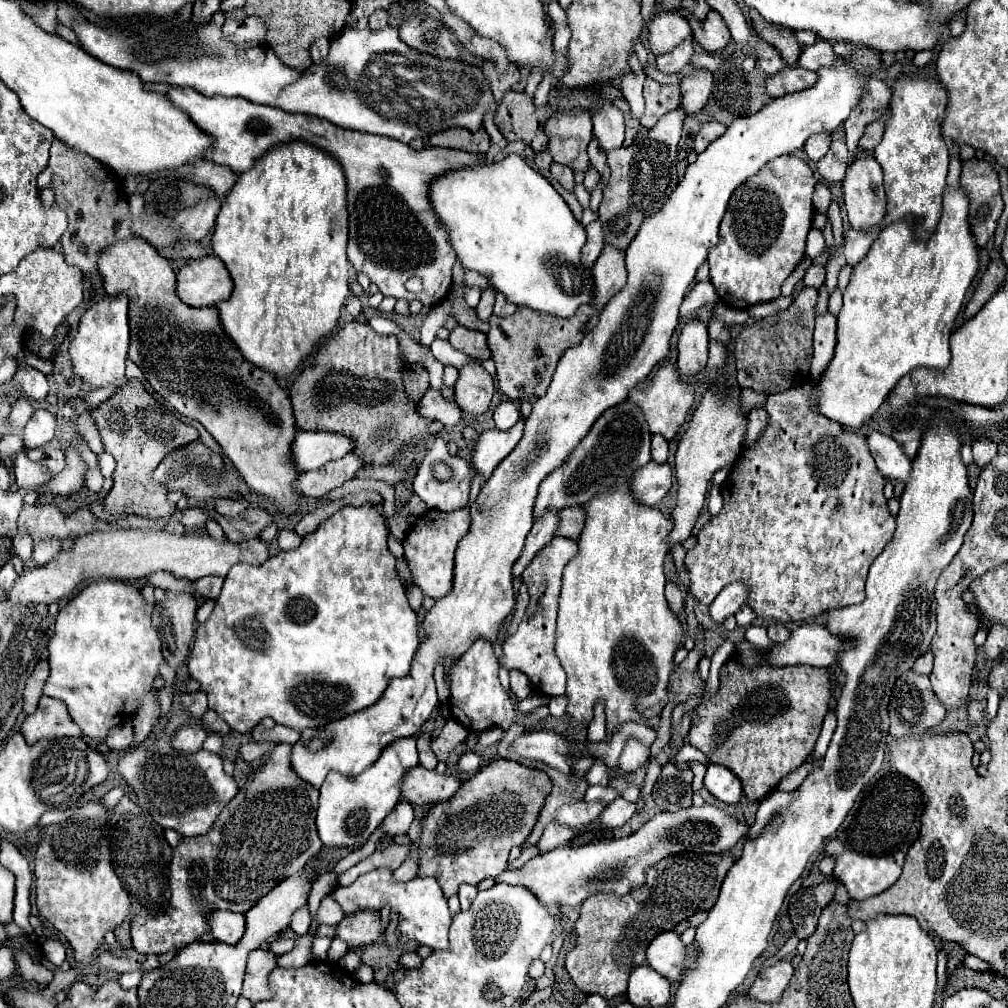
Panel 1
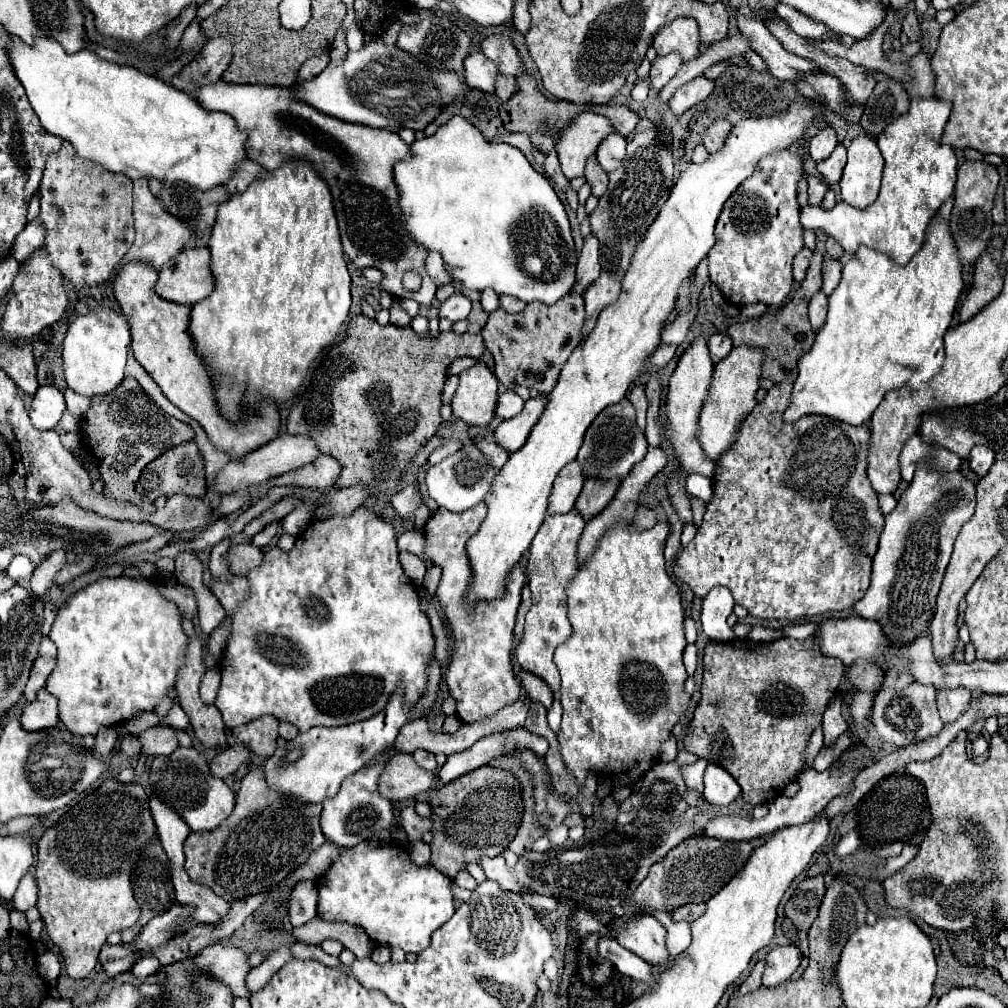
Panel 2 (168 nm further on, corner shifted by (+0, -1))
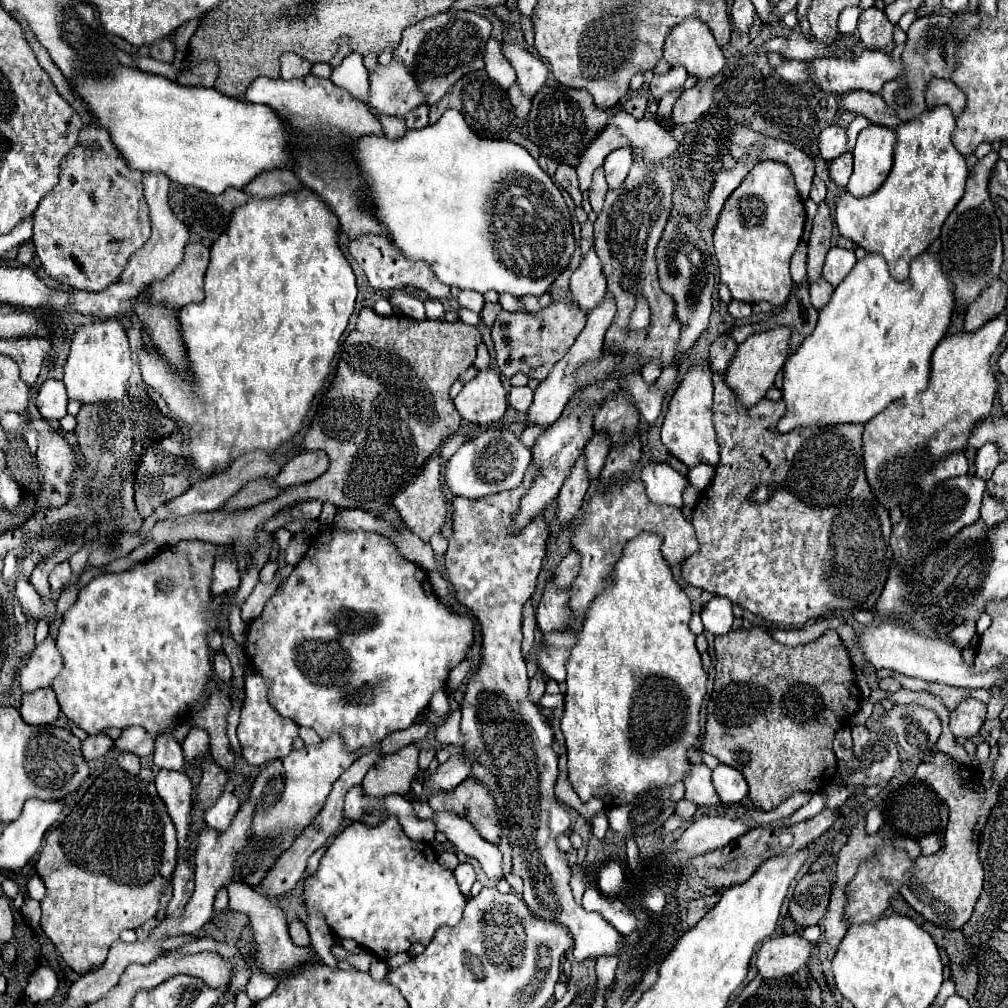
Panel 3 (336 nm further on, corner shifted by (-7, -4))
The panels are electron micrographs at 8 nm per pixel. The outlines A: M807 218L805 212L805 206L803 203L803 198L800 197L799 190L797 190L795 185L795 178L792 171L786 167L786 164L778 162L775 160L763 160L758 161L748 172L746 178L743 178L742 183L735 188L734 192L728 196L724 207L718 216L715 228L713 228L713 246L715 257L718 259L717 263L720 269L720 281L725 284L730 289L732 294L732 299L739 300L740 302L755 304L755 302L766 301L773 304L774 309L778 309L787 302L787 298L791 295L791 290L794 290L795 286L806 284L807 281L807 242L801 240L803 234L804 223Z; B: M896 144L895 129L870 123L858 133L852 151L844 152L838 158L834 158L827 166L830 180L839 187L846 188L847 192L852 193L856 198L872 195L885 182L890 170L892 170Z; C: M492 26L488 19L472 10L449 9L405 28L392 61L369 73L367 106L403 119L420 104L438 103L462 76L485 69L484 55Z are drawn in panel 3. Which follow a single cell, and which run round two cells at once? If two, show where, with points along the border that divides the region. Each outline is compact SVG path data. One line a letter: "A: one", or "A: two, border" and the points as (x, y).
A: two, border (801, 240), (790, 256), (788, 266), (794, 286)
B: two, border (851, 151), (852, 170), (846, 187)
C: two, border (393, 59), (397, 59), (410, 73), (426, 102)

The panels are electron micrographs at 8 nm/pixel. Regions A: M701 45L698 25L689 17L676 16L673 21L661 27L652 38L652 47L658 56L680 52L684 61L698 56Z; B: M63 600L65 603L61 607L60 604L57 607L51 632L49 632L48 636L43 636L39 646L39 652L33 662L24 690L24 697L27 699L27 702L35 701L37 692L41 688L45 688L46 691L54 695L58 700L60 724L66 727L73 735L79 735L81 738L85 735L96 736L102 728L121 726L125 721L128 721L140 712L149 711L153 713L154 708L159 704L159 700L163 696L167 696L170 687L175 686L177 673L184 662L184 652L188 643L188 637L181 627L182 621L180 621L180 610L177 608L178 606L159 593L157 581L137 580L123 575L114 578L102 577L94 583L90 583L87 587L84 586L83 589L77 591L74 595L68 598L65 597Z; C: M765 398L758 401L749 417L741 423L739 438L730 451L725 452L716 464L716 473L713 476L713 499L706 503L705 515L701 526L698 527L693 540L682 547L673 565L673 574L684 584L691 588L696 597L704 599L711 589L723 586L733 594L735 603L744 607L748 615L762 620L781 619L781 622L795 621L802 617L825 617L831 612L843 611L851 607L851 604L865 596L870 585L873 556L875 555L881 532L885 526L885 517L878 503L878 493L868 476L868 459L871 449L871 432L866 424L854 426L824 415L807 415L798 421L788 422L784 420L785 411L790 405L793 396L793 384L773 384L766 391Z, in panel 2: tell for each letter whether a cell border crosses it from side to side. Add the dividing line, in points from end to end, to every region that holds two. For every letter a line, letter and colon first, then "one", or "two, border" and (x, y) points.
A: one
B: two, border (48, 635), (48, 638), (55, 646), (56, 653), (54, 667), (46, 678), (44, 687)
C: one

